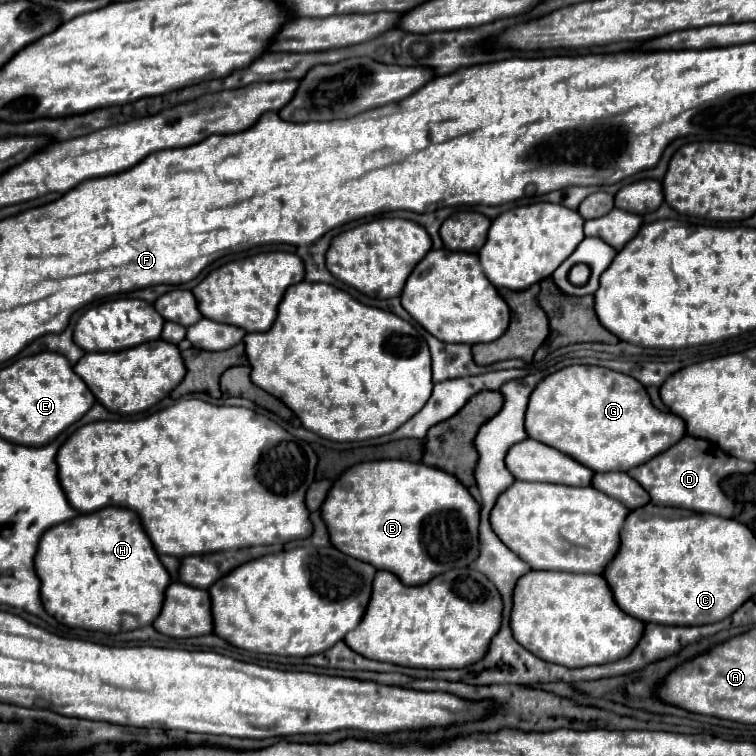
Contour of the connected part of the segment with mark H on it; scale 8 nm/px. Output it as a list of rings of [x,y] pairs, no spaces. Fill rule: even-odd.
[[[104,507],[44,531],[38,543],[38,553],[34,557],[34,569],[42,583],[40,599],[46,613],[68,627],[102,633],[122,633],[152,625],[160,613],[164,587],[170,583],[170,575],[158,559],[148,535],[144,533],[140,517],[124,507]]]

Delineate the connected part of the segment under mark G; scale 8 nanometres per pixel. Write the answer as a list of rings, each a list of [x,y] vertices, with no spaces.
[[[570,365],[544,377],[530,395],[524,427],[528,437],[570,455],[594,472],[627,472],[666,451],[686,433],[680,417],[662,413],[650,403],[640,381],[594,365]]]

